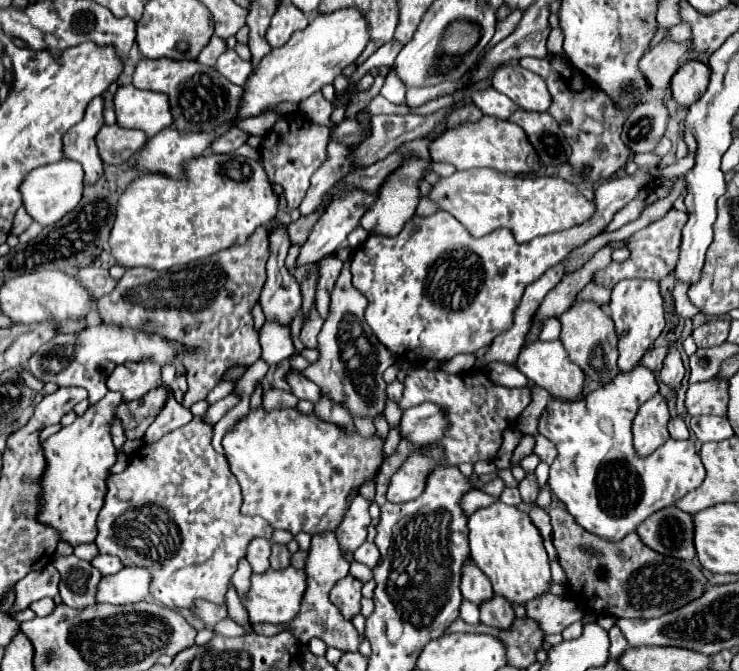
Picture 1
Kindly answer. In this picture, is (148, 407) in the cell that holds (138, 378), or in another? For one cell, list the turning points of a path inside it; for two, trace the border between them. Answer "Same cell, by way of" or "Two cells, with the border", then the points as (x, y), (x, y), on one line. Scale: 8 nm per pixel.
Two cells, with the border (123, 403), (138, 400), (146, 392), (151, 391), (152, 388), (164, 385)

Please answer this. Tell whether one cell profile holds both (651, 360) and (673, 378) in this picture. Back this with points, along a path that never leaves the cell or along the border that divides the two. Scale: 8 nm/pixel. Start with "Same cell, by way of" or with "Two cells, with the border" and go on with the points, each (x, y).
Two cells, with the border (658, 376), (660, 370), (663, 368), (664, 360), (668, 355), (668, 347)

